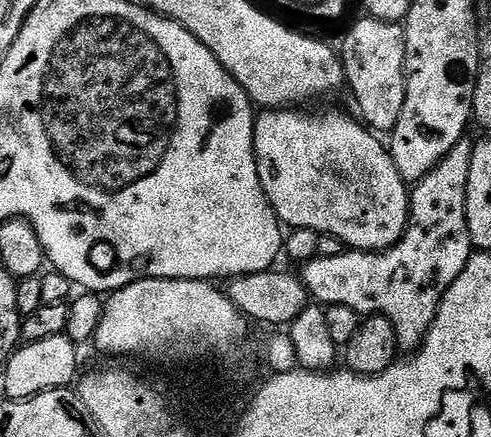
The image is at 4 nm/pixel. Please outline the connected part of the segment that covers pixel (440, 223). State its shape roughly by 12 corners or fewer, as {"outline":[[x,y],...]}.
{"outline":[[463,138],[410,192],[382,252],[301,265],[311,297],[392,322],[417,349],[468,266]]}

